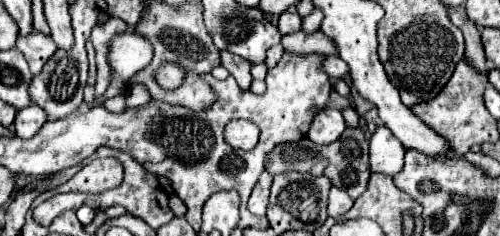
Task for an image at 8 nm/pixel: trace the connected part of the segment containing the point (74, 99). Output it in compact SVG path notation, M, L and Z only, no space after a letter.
M74 27L76 31L76 43L74 47L68 51L62 51L58 49L54 53L54 57L46 63L46 67L42 69L42 73L38 77L32 79L32 85L30 85L30 97L36 105L40 105L46 113L48 113L48 119L62 119L70 113L74 113L80 103L82 103L82 89L86 85L86 79L88 79L88 57L86 57L86 31L82 27Z

